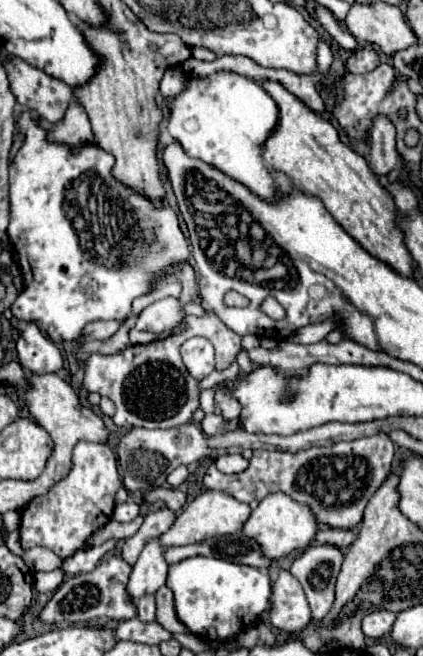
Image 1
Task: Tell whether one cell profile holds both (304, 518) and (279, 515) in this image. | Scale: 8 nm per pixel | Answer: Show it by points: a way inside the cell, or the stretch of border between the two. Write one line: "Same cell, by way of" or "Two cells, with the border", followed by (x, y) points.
Same cell, by way of (293, 528)

